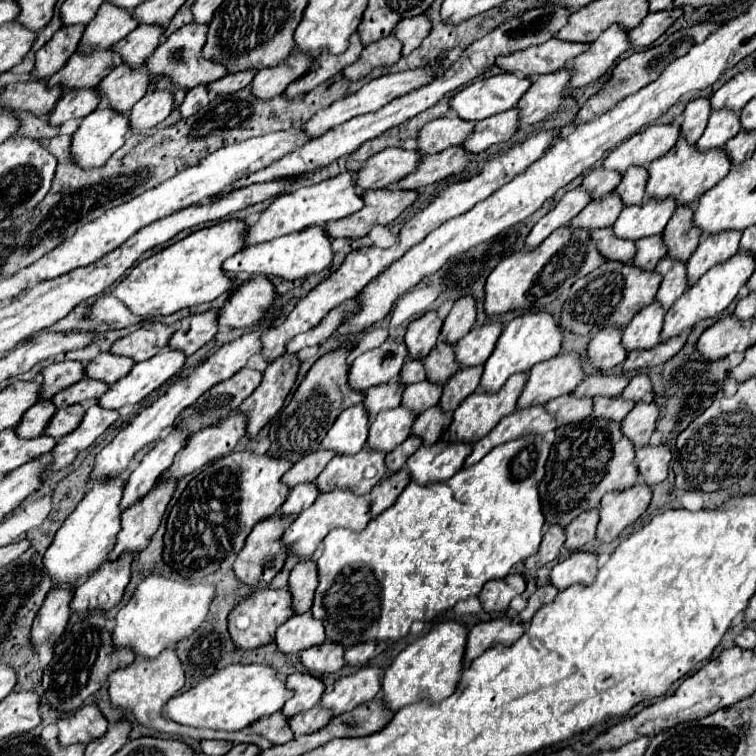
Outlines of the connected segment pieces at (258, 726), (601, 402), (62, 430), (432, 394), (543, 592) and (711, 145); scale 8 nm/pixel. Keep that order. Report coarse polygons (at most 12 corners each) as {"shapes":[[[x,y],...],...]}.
{"shapes":[[[281,711],[255,721],[253,733],[283,745],[293,739]],[[593,399],[593,417],[623,421],[633,401]],[[83,405],[57,409],[45,429],[59,441],[79,427]],[[431,381],[409,385],[401,405],[419,415],[439,403],[443,387]],[[553,585],[539,587],[527,607],[519,613],[523,625],[531,623],[531,617],[549,605],[557,595]],[[713,111],[701,151],[723,147],[739,133],[739,113]]]}

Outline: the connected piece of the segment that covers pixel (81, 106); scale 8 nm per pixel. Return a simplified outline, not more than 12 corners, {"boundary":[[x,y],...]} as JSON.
{"boundary":[[95,89],[67,91],[49,113],[49,125],[83,119],[99,105]]}

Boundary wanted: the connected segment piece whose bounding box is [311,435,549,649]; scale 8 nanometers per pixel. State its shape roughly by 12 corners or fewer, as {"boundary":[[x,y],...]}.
{"boundary":[[527,435],[317,559],[345,649],[399,641],[539,551]]}

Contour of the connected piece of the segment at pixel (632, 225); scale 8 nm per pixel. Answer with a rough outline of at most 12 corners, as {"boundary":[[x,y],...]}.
{"boundary":[[675,201],[623,207],[613,225],[627,241],[663,233]]}

